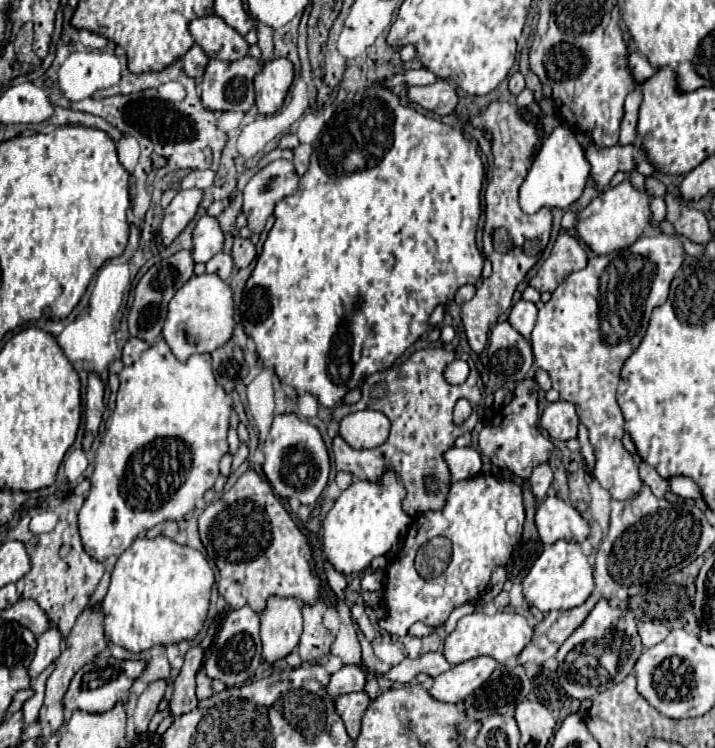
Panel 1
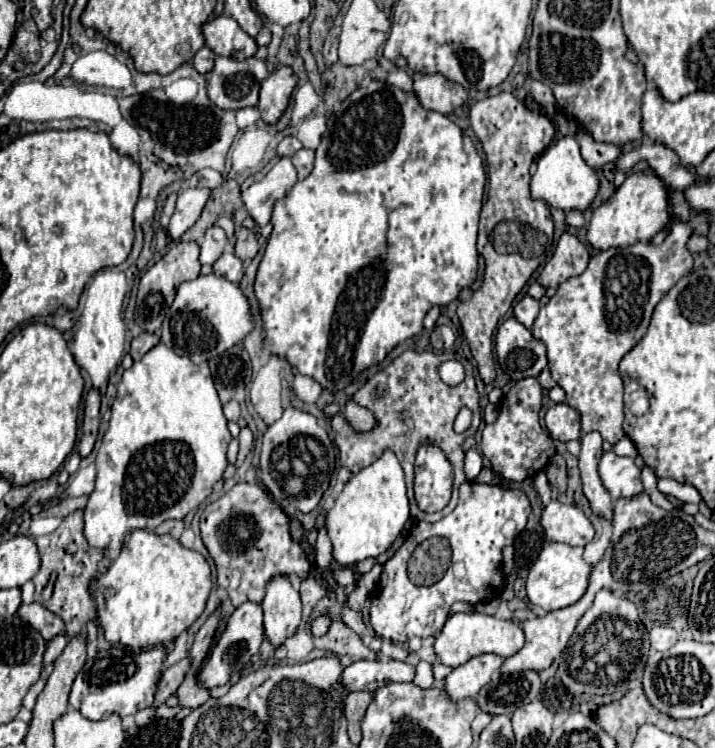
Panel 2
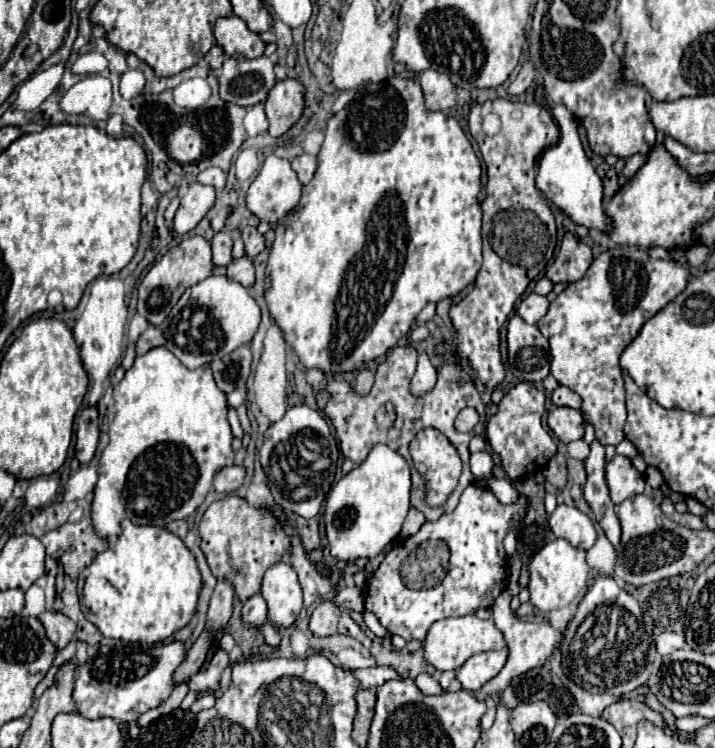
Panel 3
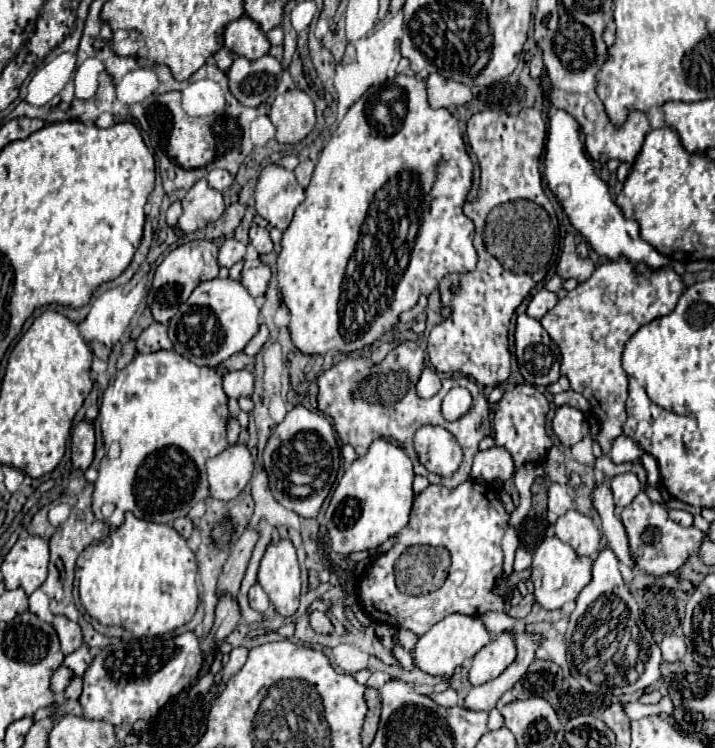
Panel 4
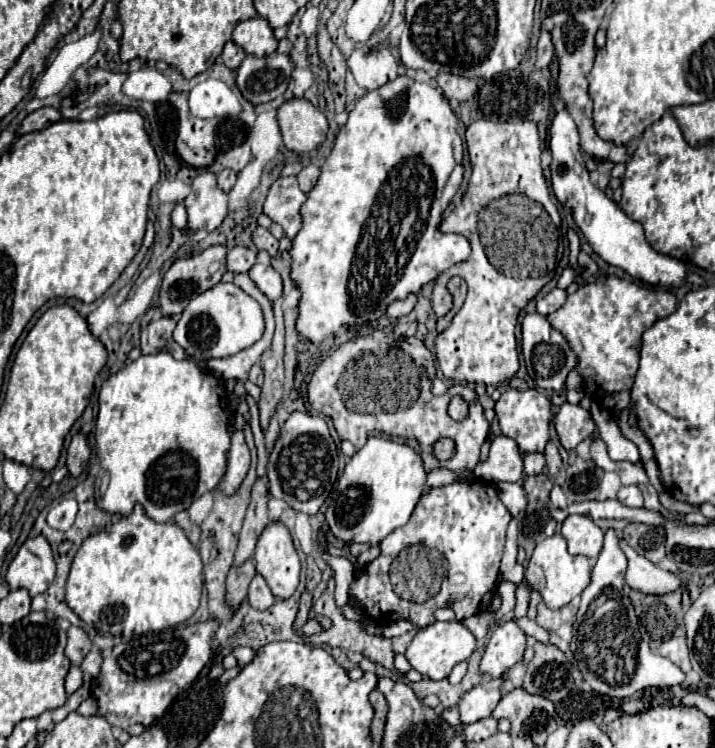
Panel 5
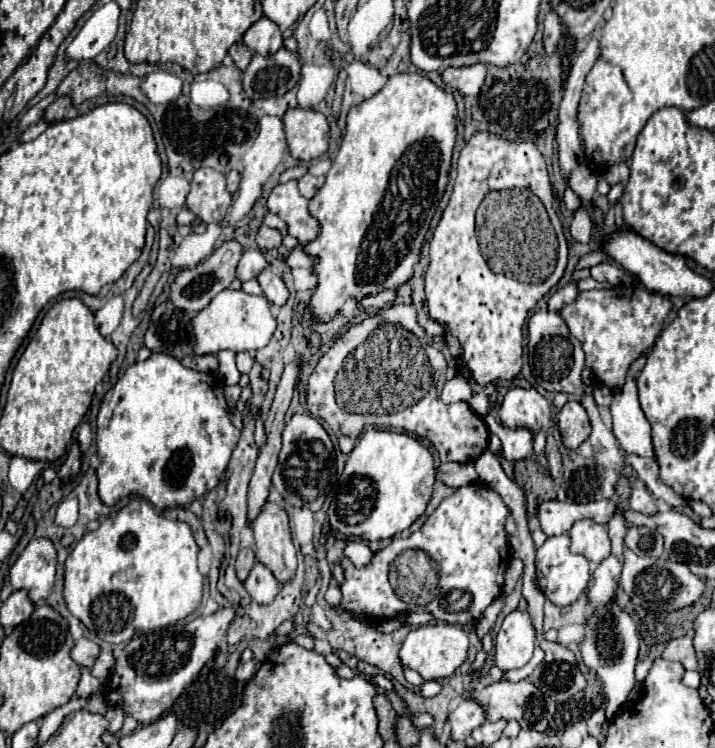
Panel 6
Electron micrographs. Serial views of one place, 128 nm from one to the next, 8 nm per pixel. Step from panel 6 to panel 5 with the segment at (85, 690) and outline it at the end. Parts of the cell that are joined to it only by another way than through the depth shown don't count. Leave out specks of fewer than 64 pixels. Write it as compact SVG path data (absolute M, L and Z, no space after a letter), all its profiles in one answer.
M74 664L70 666L66 678L64 678L64 688L66 688L66 694L70 696L72 692L76 692L78 688L82 686L82 676L80 676L80 668L76 668Z

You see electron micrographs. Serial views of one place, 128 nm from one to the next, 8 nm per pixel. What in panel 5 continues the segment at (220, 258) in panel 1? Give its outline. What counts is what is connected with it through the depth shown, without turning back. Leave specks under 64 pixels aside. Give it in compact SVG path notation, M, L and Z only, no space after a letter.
M254 264L248 272L248 276L252 278L252 282L258 286L258 290L268 298L268 300L276 300L282 296L282 278L280 274L266 264Z

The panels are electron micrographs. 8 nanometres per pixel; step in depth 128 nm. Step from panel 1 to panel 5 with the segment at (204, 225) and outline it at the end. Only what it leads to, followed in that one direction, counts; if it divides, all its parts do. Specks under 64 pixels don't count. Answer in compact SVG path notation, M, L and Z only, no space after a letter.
M234 246L226 254L226 268L234 274L248 272L248 268L252 268L254 262L256 262L256 252L246 246Z

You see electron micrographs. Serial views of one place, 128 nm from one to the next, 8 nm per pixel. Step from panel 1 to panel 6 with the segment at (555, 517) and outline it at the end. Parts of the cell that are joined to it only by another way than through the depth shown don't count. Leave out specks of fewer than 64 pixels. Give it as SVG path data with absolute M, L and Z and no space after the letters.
M578 520L570 528L570 552L582 554L590 562L602 562L610 552L608 530L594 520Z

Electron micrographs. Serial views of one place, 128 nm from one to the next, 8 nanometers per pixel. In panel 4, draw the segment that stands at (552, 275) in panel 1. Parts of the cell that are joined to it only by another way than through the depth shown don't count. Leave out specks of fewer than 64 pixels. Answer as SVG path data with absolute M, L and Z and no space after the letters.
M566 234L566 238L564 238L564 250L562 250L560 262L558 262L558 266L556 266L556 272L558 272L564 280L574 278L574 280L578 280L578 282L588 280L588 276L594 272L592 260L582 260L582 258L576 254L576 244L574 244L574 236L572 236L572 234Z

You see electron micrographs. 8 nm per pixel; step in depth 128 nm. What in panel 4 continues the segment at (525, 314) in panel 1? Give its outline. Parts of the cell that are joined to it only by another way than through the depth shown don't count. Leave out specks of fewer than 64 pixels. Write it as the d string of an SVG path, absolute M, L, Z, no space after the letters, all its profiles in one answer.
M538 290L538 292L532 296L532 300L530 300L528 308L526 308L526 314L532 316L532 318L536 318L536 320L540 320L550 308L556 306L556 302L558 302L558 296L556 296L554 292Z

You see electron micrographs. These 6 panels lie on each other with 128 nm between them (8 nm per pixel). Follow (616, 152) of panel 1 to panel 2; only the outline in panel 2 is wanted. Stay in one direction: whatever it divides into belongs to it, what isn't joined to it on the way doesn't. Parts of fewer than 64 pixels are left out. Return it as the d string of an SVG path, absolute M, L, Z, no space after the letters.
M644 140L634 150L620 154L616 160L616 168L622 170L624 174L630 174L640 160L646 160L652 172L660 180L664 180L666 186L674 190L682 192L696 180L696 174L680 164L680 158L676 156L676 152L672 152L670 148L664 148L662 144L652 144L648 140Z

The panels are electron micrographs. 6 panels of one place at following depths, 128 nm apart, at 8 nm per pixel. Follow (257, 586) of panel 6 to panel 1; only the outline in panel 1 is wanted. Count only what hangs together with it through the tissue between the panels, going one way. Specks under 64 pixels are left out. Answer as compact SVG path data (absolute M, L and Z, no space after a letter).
M244 606L238 610L232 610L230 614L224 616L212 646L208 648L208 656L204 658L204 670L208 678L216 678L224 682L226 686L236 686L244 684L248 678L254 676L256 668L260 666L260 618L252 608Z

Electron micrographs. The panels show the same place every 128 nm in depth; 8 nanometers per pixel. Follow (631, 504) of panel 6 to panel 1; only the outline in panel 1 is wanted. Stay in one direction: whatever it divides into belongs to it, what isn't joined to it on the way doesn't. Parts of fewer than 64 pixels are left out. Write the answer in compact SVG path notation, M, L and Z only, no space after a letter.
M650 234L638 238L630 248L616 250L604 256L596 256L588 260L588 266L572 272L554 292L550 302L544 304L544 308L538 312L536 326L532 330L532 352L534 352L534 364L550 374L552 386L560 392L562 400L568 400L576 406L576 412L580 416L580 422L590 432L590 444L594 448L596 464L594 464L594 476L600 480L602 488L610 492L614 500L630 500L638 494L642 488L642 480L638 476L638 466L634 458L624 450L620 438L624 434L624 416L620 412L620 406L616 402L616 390L620 382L620 370L624 360L636 350L636 346L642 342L650 312L656 306L662 306L668 298L668 288L674 278L674 274L680 270L684 262L684 250L678 238L666 236L666 234Z

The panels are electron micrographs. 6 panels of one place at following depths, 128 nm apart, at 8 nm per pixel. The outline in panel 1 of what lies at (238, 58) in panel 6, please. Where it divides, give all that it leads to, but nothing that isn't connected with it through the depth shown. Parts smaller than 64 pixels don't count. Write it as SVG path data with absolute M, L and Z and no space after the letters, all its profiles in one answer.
M194 44L180 60L184 62L184 68L182 68L184 74L190 76L190 78L196 78L196 80L204 74L204 68L206 68L206 64L208 64L208 58L204 56L202 48L196 46L196 44Z

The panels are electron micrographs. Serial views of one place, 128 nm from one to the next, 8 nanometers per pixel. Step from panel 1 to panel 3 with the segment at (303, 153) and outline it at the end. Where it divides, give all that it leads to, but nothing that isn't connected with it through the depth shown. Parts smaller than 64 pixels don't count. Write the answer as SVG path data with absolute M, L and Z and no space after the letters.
M312 154L296 156L296 158L292 160L292 168L296 170L298 180L300 180L302 184L308 184L308 182L312 180L314 172L316 172L316 156L312 156Z

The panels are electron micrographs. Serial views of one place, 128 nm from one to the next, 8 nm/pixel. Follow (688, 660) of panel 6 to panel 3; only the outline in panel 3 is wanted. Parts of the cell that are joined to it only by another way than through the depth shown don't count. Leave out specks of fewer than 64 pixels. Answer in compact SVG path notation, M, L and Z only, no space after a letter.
M662 632L656 638L656 650L658 654L672 654L674 650L684 648L684 636L676 632Z

